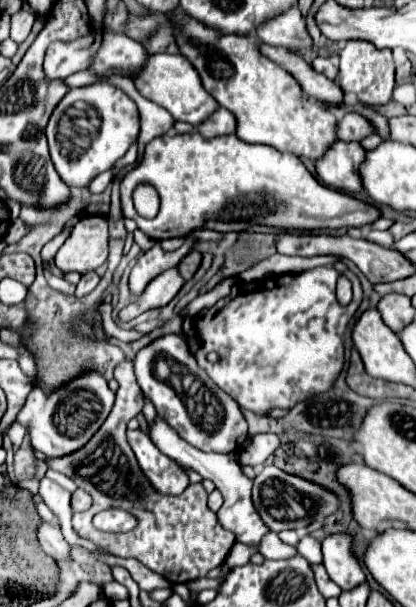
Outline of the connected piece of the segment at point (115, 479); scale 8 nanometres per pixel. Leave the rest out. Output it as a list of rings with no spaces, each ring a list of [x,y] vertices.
[[[132,360],[118,364],[114,370],[114,378],[118,380],[120,388],[116,392],[114,408],[108,414],[102,428],[98,428],[98,432],[90,438],[90,442],[86,442],[78,452],[70,452],[70,456],[60,456],[58,460],[48,456],[46,466],[66,474],[76,482],[78,488],[92,494],[92,500],[98,502],[96,510],[106,510],[108,504],[130,510],[140,518],[140,526],[124,534],[108,534],[94,530],[90,508],[86,512],[78,512],[72,516],[74,530],[78,536],[98,544],[98,548],[114,556],[136,558],[152,572],[164,576],[170,584],[182,584],[188,580],[202,578],[212,568],[224,562],[236,538],[230,530],[224,530],[220,526],[216,514],[208,508],[206,504],[208,492],[204,490],[202,484],[190,484],[180,496],[162,496],[150,486],[150,482],[138,468],[136,456],[126,440],[128,420],[134,418],[144,406],[144,396],[136,382]]]

